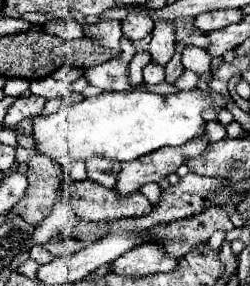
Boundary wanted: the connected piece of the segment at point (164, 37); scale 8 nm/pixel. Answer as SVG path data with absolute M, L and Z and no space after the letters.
M158 22L152 32L152 40L148 44L148 52L152 54L152 62L166 66L174 56L174 24L172 22Z

